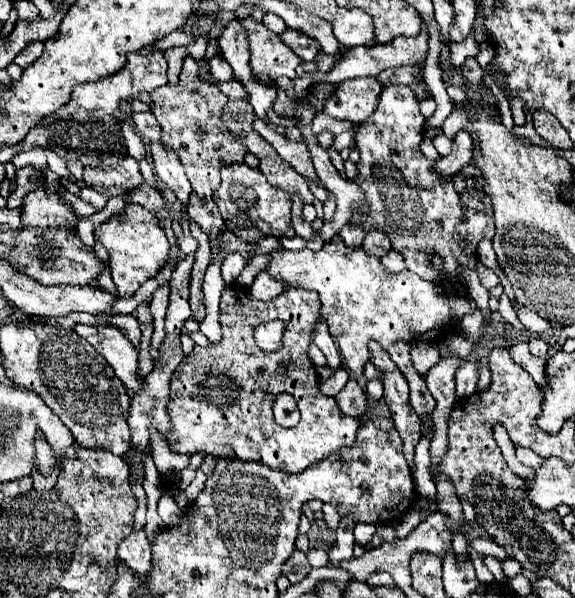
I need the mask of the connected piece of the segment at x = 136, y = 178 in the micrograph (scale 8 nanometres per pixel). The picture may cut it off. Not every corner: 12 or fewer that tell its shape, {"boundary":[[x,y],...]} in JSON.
{"boundary":[[127,152],[117,166],[83,170],[83,182],[107,198],[143,184]]}

